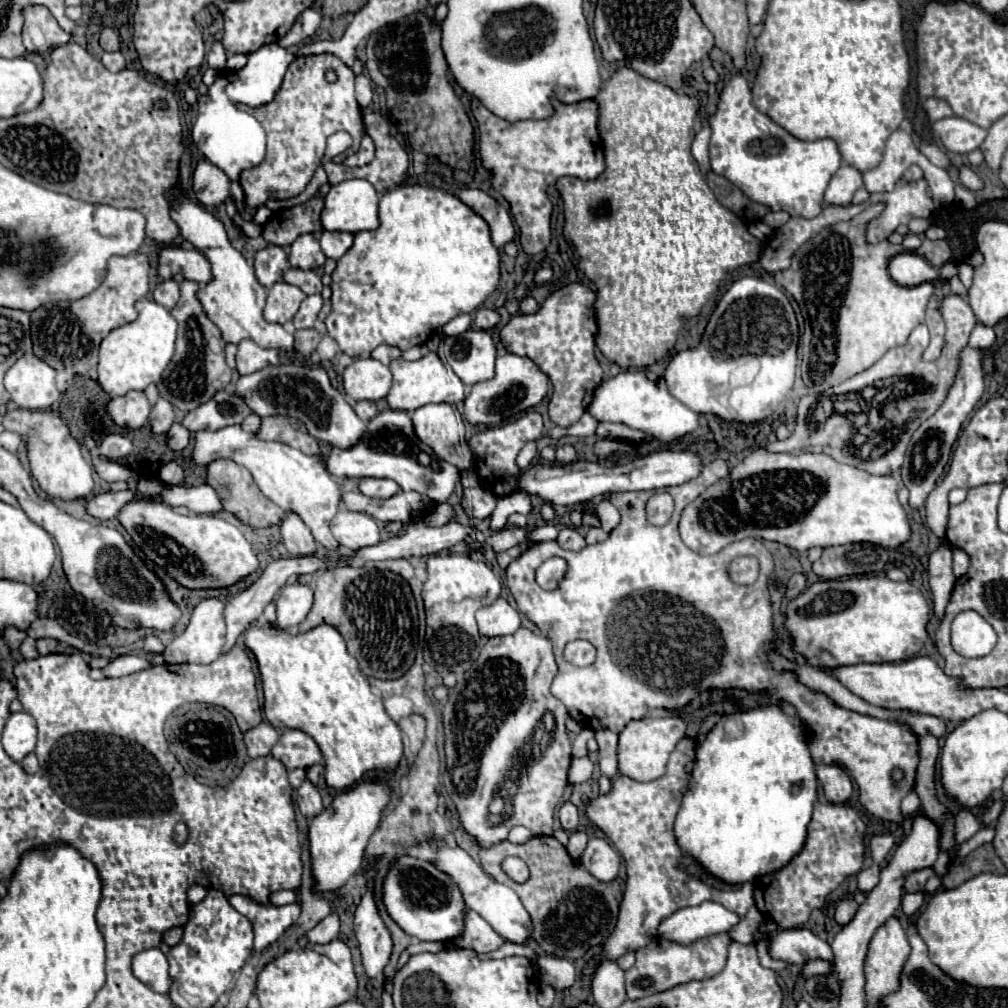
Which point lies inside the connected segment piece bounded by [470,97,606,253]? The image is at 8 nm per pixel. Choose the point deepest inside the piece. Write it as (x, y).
(524, 158)

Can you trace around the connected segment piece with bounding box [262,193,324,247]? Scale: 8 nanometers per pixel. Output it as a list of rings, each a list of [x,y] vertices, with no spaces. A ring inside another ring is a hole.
[[[316,193],[310,201],[302,205],[294,205],[290,209],[276,211],[270,221],[262,227],[262,237],[270,245],[292,245],[292,241],[304,233],[322,231],[320,211],[324,207],[324,199]]]

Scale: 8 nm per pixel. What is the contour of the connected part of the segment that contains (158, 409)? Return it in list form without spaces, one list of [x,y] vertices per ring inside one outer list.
[[[158,399],[156,405],[150,411],[150,425],[152,425],[152,433],[160,435],[160,433],[168,433],[168,429],[174,423],[174,409],[166,399]]]

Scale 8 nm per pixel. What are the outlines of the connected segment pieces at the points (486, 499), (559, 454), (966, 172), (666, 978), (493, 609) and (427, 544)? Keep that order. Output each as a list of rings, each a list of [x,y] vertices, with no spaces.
[[[476,487],[466,493],[466,515],[476,517],[476,519],[486,519],[492,515],[496,507],[496,495],[488,489]]]
[[[562,445],[556,449],[556,461],[558,463],[572,463],[572,461],[576,461],[576,457],[577,454],[572,445]]]
[[[960,167],[960,183],[972,191],[980,189],[982,187],[982,181],[980,177],[970,169],[970,167]]]
[[[726,933],[700,939],[688,947],[660,939],[660,937],[654,939],[650,945],[636,951],[636,963],[624,973],[628,999],[634,1001],[640,997],[648,997],[652,993],[668,991],[676,985],[682,985],[682,983],[688,983],[694,979],[702,981],[702,979],[710,979],[710,977],[718,975],[726,965],[730,943],[732,943],[732,937]]]
[[[502,597],[476,613],[480,633],[486,637],[510,635],[520,627],[520,613]]]
[[[422,521],[410,523],[398,535],[392,535],[388,541],[382,541],[374,547],[364,547],[356,551],[356,557],[364,561],[382,561],[398,557],[428,557],[438,551],[452,549],[454,541],[462,541],[470,533],[468,525],[448,523],[444,527],[426,527]]]

